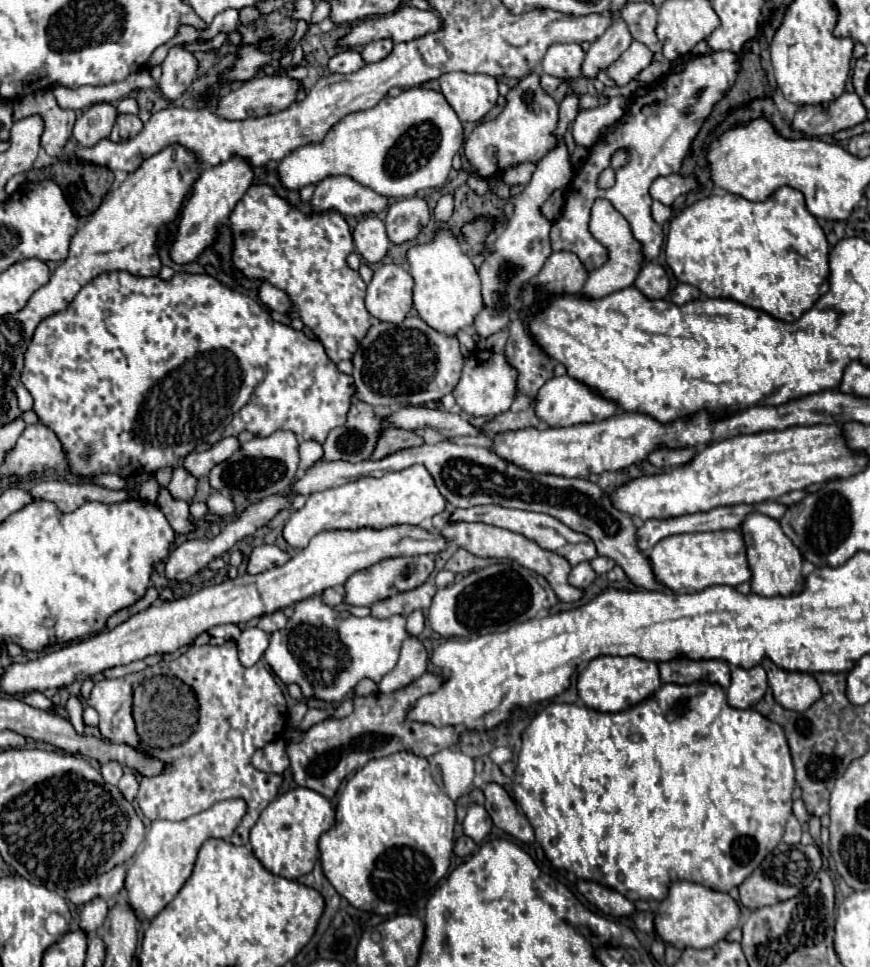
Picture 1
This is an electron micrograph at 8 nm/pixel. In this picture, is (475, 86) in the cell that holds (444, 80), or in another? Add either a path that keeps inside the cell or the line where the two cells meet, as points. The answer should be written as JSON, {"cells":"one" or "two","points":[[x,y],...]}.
{"cells":"one","points":[[452,80]]}

